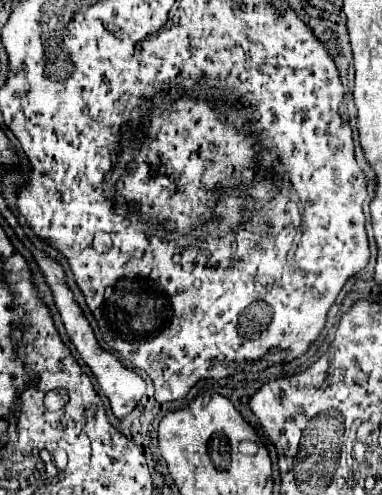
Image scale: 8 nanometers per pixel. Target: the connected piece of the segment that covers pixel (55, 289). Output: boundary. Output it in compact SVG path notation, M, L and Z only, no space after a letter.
M40 256L40 264L38 264L38 266L40 266L40 272L42 272L46 284L48 284L50 290L52 290L54 304L56 304L56 308L58 308L58 312L60 312L60 318L62 318L62 322L64 322L64 328L66 328L66 334L68 334L70 342L74 344L74 348L78 350L80 358L86 362L86 366L88 366L88 368L92 370L92 374L96 376L102 392L108 396L114 416L116 416L116 418L124 418L124 416L130 414L132 408L140 402L140 398L142 398L142 394L144 394L144 390L146 390L146 382L144 382L134 370L126 368L114 354L110 354L110 352L106 352L106 350L100 348L100 344L98 344L98 340L96 340L96 336L94 336L88 320L84 318L84 314L82 314L80 306L76 304L70 288L66 286L66 278L64 278L62 266L60 266L58 262L52 262L52 260L46 258L46 256Z

